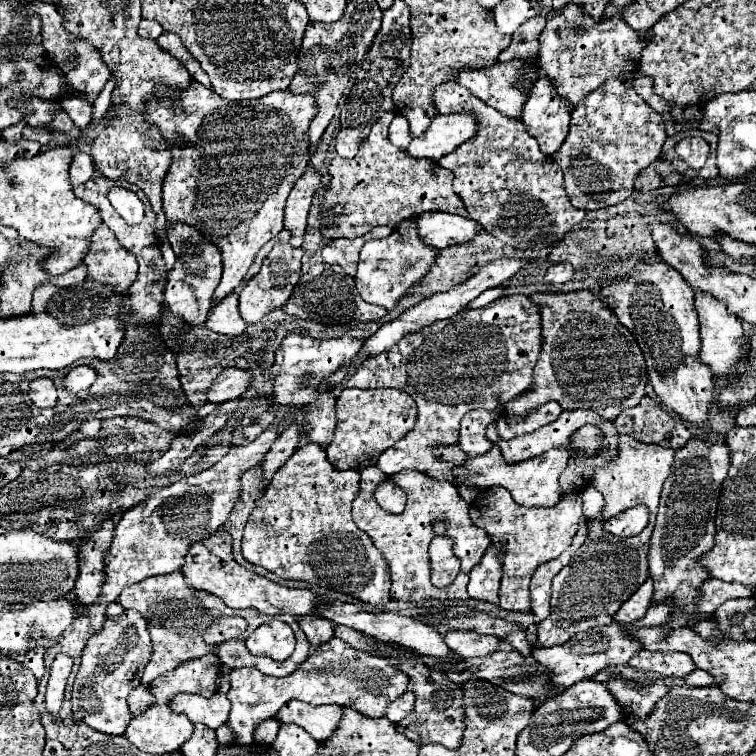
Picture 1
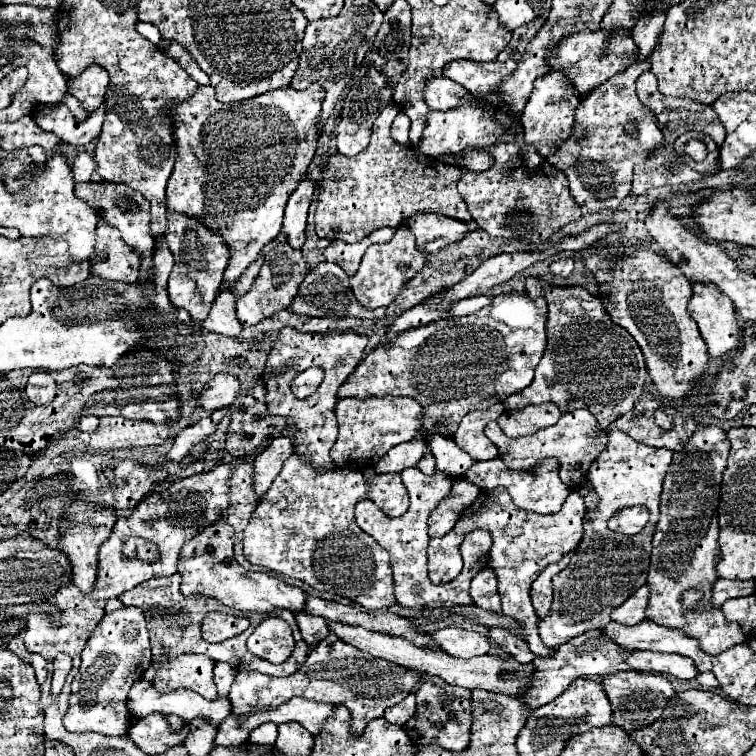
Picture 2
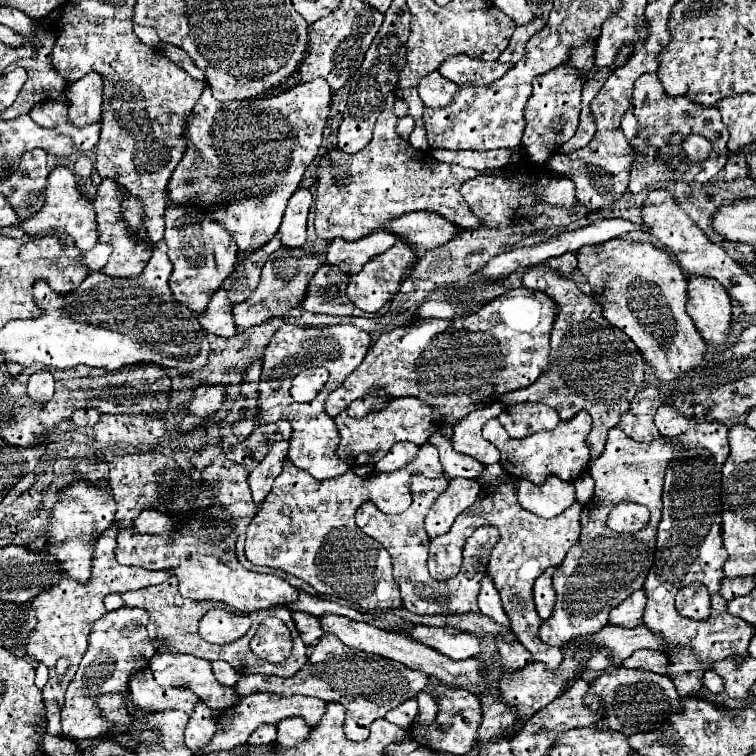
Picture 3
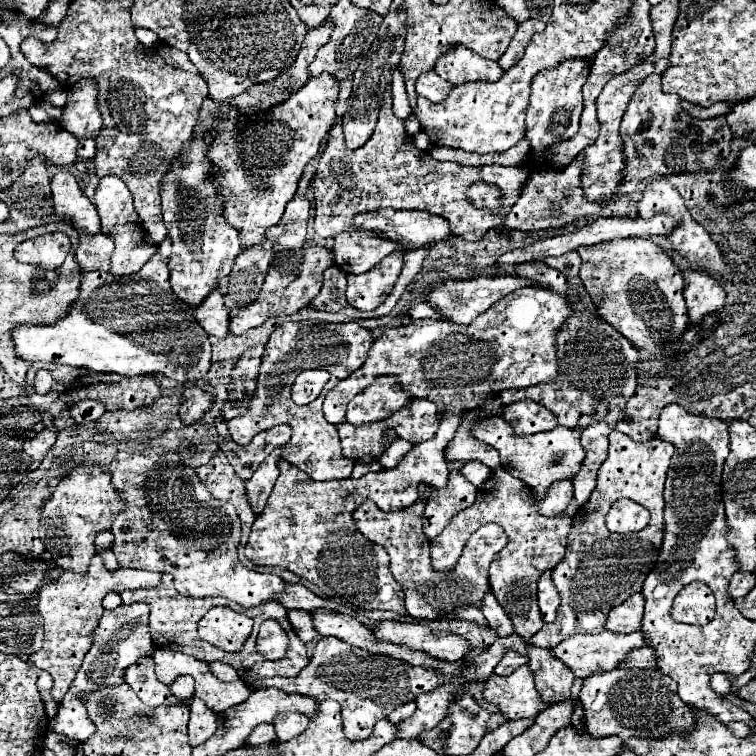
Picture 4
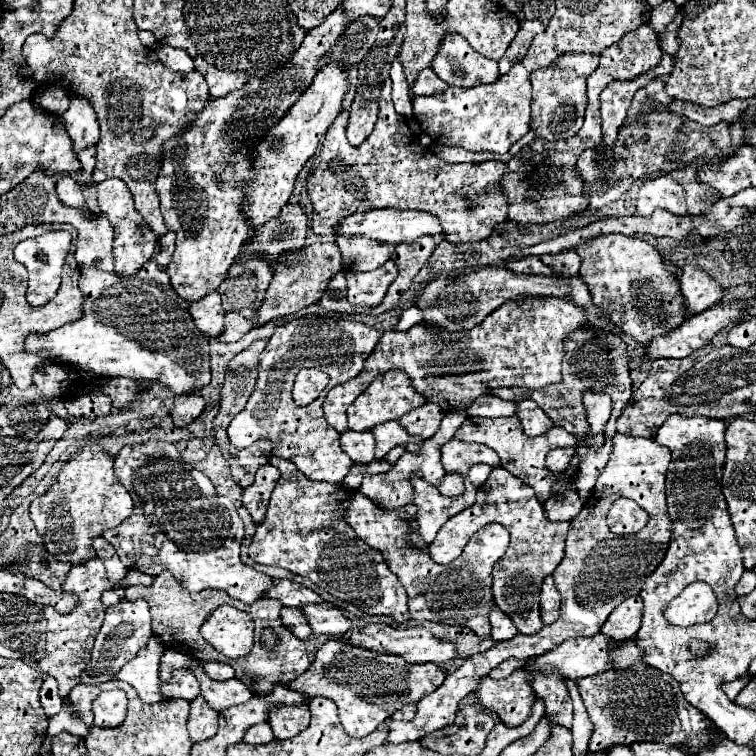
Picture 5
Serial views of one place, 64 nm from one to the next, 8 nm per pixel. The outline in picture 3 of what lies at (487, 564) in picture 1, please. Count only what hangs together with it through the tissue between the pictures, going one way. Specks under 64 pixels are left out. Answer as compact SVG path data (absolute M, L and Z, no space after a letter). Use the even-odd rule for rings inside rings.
M488 576L482 580L482 590L480 590L480 596L478 596L478 606L480 606L480 612L484 616L492 618L496 624L500 624L506 630L510 630L510 620L506 618L506 614L502 610L502 604L500 604L500 598L498 598L498 592L494 588L494 582Z

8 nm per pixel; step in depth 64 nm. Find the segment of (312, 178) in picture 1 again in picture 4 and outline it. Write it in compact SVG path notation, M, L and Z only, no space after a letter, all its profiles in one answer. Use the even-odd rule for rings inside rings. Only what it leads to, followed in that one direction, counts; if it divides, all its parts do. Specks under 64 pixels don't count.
M292 198L286 204L286 210L284 210L278 226L274 226L266 232L266 240L274 242L276 252L304 246L306 226L308 226L308 218L310 218L308 212L310 212L310 202L306 198Z

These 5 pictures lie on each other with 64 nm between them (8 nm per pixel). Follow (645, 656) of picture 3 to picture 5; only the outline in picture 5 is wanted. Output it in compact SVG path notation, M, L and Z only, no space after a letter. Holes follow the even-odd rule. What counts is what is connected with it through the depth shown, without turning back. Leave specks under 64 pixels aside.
M622 642L616 650L610 652L610 660L614 668L628 668L634 662L642 662L642 650L632 642Z

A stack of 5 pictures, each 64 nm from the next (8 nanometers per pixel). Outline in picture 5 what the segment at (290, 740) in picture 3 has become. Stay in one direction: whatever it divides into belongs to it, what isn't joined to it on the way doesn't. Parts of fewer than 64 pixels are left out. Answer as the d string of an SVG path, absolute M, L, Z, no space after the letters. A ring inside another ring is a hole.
M308 700L298 706L272 706L268 712L268 724L274 730L274 736L280 740L300 734L310 724Z

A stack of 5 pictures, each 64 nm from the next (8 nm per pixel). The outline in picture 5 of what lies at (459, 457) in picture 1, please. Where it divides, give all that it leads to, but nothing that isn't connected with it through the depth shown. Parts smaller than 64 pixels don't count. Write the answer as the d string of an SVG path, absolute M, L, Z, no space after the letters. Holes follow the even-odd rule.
M476 464L476 466L472 466L472 468L468 470L468 478L470 478L470 482L472 482L474 486L480 486L480 484L488 478L490 472L492 472L490 466L486 466L486 464Z

